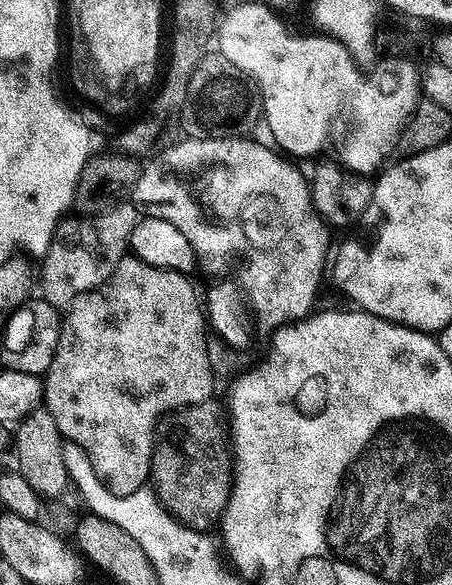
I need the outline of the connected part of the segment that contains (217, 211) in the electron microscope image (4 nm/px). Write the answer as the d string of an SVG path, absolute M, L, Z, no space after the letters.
M244 136L232 138L230 142L195 142L171 150L144 174L133 202L144 215L173 224L189 240L197 255L208 254L211 258L232 258L239 262L242 277L247 286L251 286L251 294L255 294L253 318L258 329L260 326L276 332L312 313L311 305L319 294L323 266L328 265L329 228L316 214L308 179L303 179L302 172L294 166L296 163L270 145L262 146L251 140Z

